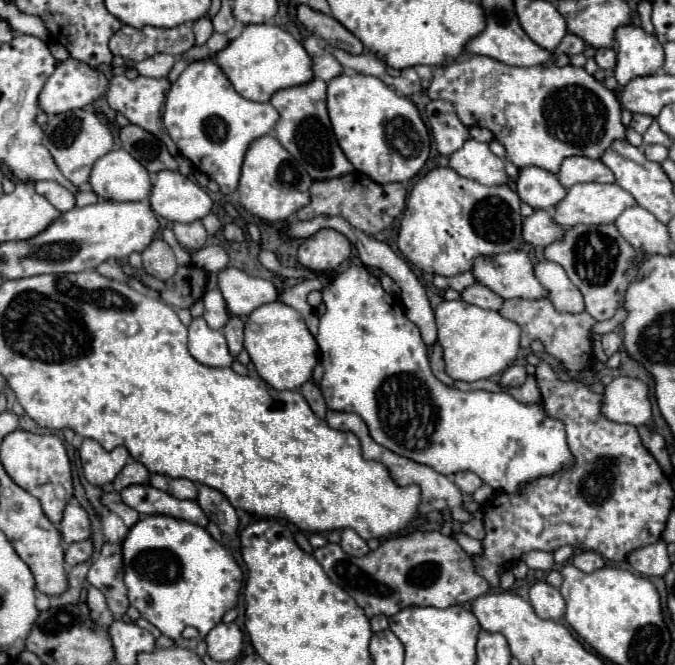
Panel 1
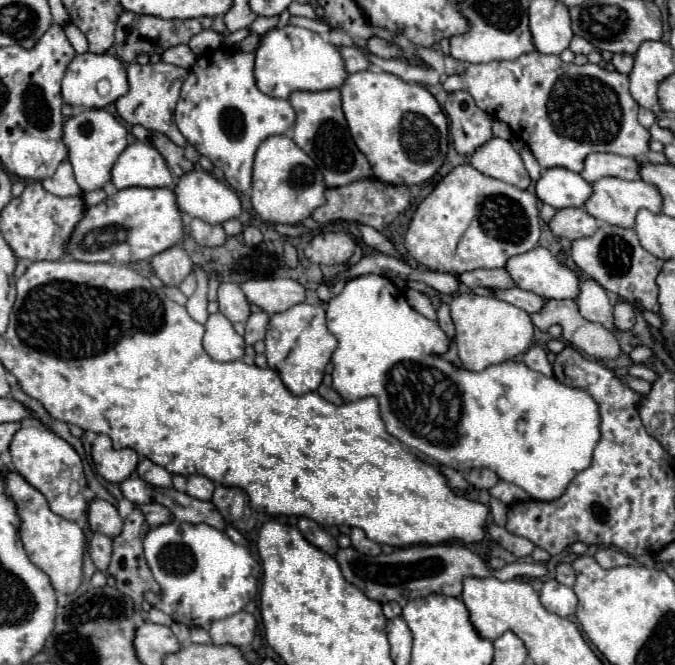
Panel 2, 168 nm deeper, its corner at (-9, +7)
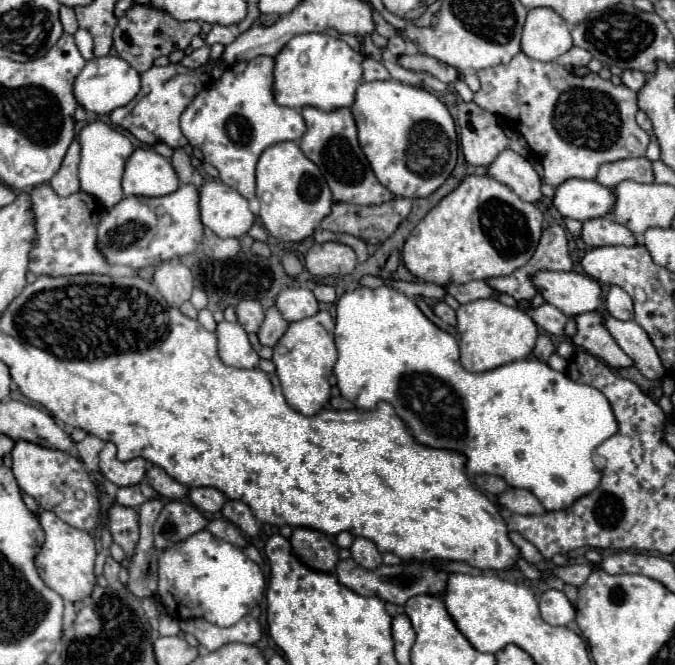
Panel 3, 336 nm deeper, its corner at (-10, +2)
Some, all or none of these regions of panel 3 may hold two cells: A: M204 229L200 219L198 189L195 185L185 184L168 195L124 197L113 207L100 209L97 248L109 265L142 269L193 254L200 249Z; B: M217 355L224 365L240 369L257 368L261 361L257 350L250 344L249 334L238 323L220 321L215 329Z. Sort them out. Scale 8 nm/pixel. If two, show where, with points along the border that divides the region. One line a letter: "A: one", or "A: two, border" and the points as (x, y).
A: one
B: one

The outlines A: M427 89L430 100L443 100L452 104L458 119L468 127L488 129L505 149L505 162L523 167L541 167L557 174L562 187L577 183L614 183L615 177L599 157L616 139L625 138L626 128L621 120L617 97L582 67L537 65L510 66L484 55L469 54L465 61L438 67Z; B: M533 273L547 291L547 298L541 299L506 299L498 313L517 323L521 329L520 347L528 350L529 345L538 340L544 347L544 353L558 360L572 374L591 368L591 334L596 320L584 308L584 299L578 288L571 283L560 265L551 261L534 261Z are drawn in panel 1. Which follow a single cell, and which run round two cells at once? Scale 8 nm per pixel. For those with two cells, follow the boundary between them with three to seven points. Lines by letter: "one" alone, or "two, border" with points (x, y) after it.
A: two, border (598, 159), (582, 155), (568, 156), (560, 164), (557, 173)
B: two, border (547, 297), (557, 310), (564, 312), (584, 310)

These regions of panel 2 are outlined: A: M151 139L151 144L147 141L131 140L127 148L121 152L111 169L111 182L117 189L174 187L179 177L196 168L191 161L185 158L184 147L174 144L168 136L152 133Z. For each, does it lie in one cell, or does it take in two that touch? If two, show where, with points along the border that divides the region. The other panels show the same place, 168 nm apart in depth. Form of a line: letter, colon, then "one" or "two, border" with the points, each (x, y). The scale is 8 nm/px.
A: two, border (151, 143), (164, 159), (169, 171), (176, 180)

